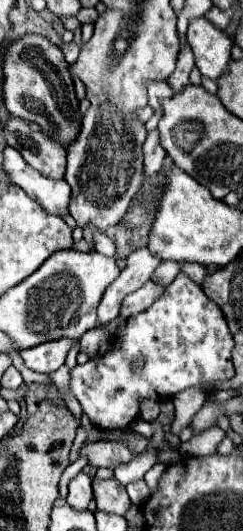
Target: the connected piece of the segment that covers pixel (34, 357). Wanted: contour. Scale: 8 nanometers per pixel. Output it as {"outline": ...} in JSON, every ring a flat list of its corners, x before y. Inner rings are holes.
{"outline":[[63,338,46,343,41,343,41,347,29,347,25,351,19,351,23,363,37,373,53,373,65,363,65,355,71,349,75,341]]}

